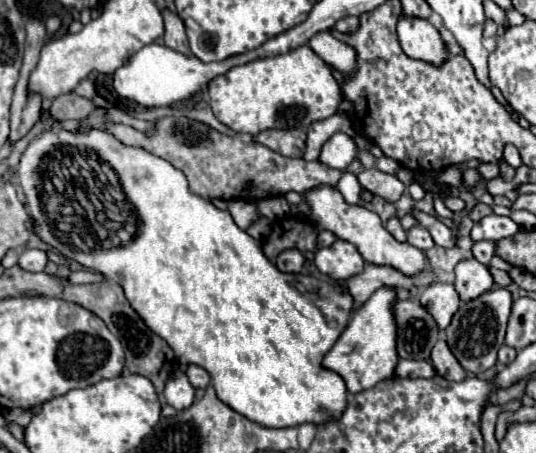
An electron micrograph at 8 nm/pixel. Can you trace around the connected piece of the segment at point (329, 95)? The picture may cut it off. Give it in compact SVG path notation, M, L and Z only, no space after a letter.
M307 45L297 47L295 51L289 51L285 55L265 57L251 61L243 67L233 67L227 75L219 75L211 81L209 97L211 97L209 105L221 123L229 125L237 133L251 133L251 135L257 135L265 129L307 129L311 123L335 115L339 111L339 103L343 101L341 87L335 81L331 69Z

